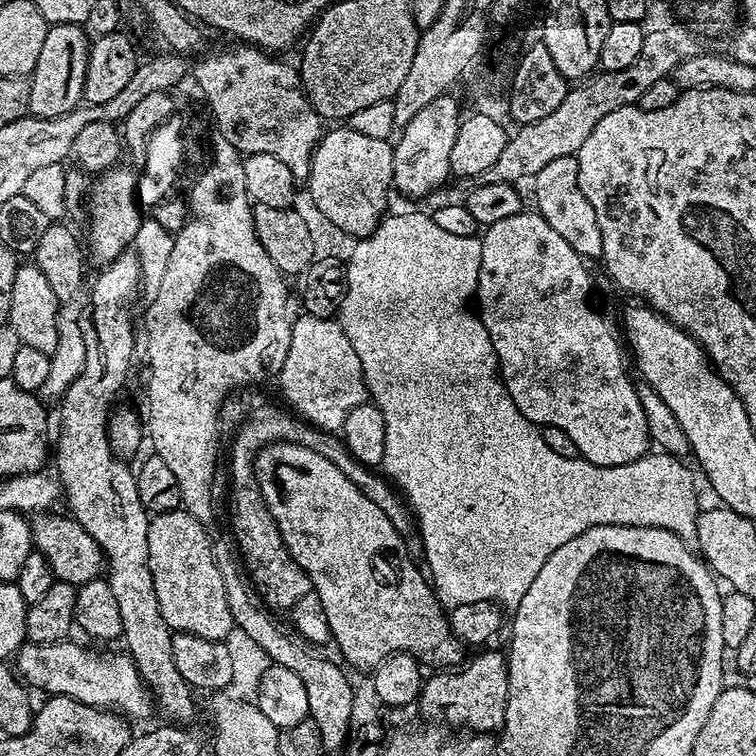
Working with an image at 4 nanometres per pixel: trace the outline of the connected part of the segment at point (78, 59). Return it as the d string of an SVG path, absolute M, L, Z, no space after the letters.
M53 24L49 27L46 40L39 51L28 85L30 86L31 115L40 119L54 119L77 108L84 100L84 83L88 65L90 36L79 24Z

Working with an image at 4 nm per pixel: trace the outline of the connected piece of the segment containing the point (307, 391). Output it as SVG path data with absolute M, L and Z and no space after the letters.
M300 314L293 319L290 350L278 377L280 396L305 425L322 432L339 433L344 427L346 414L365 403L366 389L362 362L350 346L350 338L335 319Z

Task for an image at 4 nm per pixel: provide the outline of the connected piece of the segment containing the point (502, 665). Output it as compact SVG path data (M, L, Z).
M488 650L477 651L477 652L480 652L477 654L477 656L469 655L466 660L466 665L468 664L468 668L461 667L459 669L459 672L461 671L460 672L460 688L456 684L440 684L428 696L429 706L432 707L433 710L436 711L438 715L456 716L456 720L458 723L465 724L465 726L468 727L465 729L471 730L473 733L476 733L476 734L492 734L492 733L495 733L497 730L504 727L504 714L506 712L506 702L508 701L508 662L507 662L505 653L503 651L500 651L500 652L484 652L484 651L488 651Z

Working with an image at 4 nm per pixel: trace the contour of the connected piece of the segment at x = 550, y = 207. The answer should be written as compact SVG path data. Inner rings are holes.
M575 156L554 158L543 170L531 177L532 196L536 199L535 211L539 212L550 227L562 237L579 256L589 261L599 261L602 257L602 230L598 230L598 217L590 202L586 202L586 194L582 194L582 186L578 186L578 162Z

